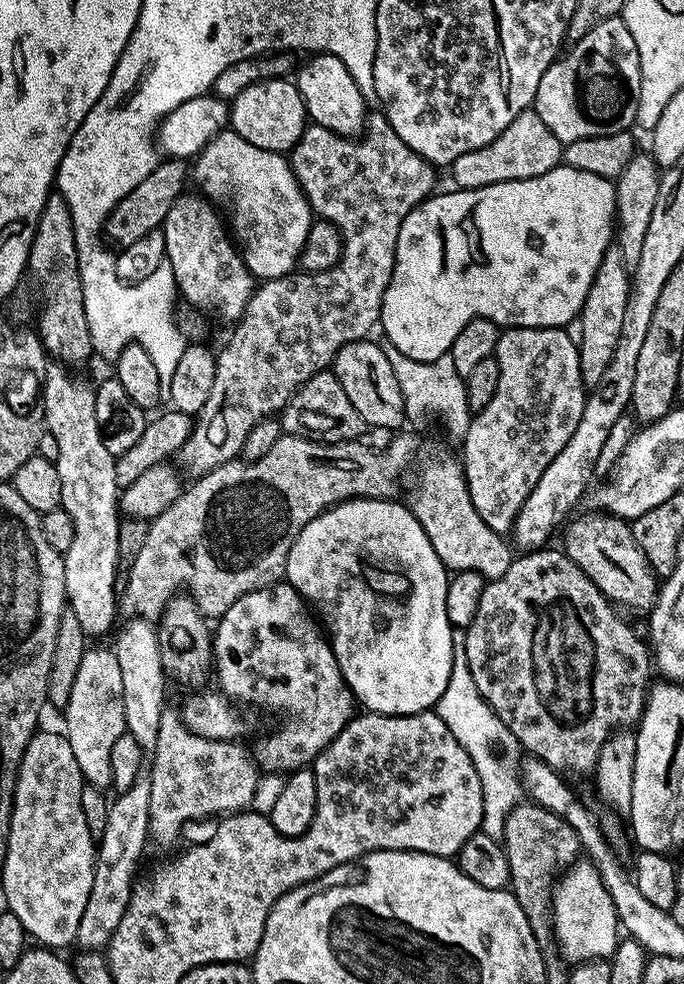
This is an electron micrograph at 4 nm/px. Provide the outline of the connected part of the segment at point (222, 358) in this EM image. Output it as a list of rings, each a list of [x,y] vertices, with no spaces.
[[[376,114],[376,116],[369,115],[367,117],[366,127],[363,129],[362,135],[359,138],[337,136],[336,133],[326,130],[321,124],[309,123],[308,127],[304,129],[302,138],[290,153],[290,163],[292,165],[292,172],[296,175],[296,180],[300,183],[300,188],[304,191],[304,197],[308,200],[308,205],[312,207],[313,213],[317,217],[328,220],[340,232],[340,237],[343,240],[340,260],[328,272],[293,274],[291,276],[283,276],[277,280],[265,280],[252,293],[250,302],[244,307],[243,316],[240,317],[238,323],[233,327],[237,328],[233,330],[232,337],[225,342],[224,349],[218,352],[216,356],[216,373],[214,374],[214,386],[210,386],[210,398],[206,398],[206,406],[202,406],[202,410],[195,417],[190,438],[186,438],[186,442],[178,453],[178,461],[180,460],[181,464],[179,464],[179,467],[182,469],[183,475],[188,478],[199,478],[206,475],[210,470],[214,470],[226,462],[237,459],[243,453],[246,434],[250,434],[250,430],[254,430],[254,426],[258,426],[258,422],[275,417],[288,404],[288,399],[311,376],[331,369],[332,361],[336,359],[338,350],[342,350],[342,346],[346,346],[355,340],[365,339],[371,333],[368,331],[372,327],[374,329],[377,327],[380,319],[380,303],[384,300],[384,291],[387,290],[388,284],[392,280],[392,271],[396,265],[398,230],[402,226],[406,214],[410,214],[412,208],[416,208],[423,200],[433,195],[435,188],[432,187],[436,184],[436,176],[432,173],[435,172],[433,165],[429,164],[427,160],[422,159],[418,154],[414,154],[414,150],[410,150],[406,146],[406,142],[402,142],[402,138],[398,138],[398,134],[394,134],[390,122],[382,114]]]

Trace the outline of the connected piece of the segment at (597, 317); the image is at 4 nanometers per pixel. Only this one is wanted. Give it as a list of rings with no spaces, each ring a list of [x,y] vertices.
[[[619,254],[605,256],[594,274],[594,282],[586,294],[586,302],[578,317],[578,347],[580,350],[580,369],[585,385],[595,386],[602,382],[602,374],[606,374],[606,366],[610,366],[610,358],[614,358],[614,350],[618,346],[618,338],[622,334],[622,317],[626,314],[628,296],[632,293],[632,277],[624,269],[626,261]]]

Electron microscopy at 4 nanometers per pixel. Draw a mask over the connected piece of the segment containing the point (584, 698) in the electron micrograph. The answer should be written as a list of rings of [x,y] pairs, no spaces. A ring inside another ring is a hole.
[[[545,546],[539,550],[528,550],[517,555],[513,559],[512,565],[506,570],[506,574],[502,574],[497,580],[488,580],[485,583],[482,590],[482,599],[478,601],[478,614],[474,614],[474,622],[470,622],[470,626],[464,633],[466,662],[470,666],[470,674],[474,678],[474,686],[478,686],[478,694],[482,694],[482,698],[498,714],[498,718],[508,727],[510,734],[523,751],[525,748],[528,754],[531,754],[537,760],[546,762],[558,773],[591,773],[598,762],[598,754],[602,750],[602,746],[612,737],[612,733],[620,729],[628,730],[638,725],[644,712],[650,687],[648,675],[653,675],[654,660],[650,655],[649,645],[645,643],[642,636],[642,641],[640,641],[639,634],[619,614],[621,615],[612,601],[604,597],[602,590],[598,590],[598,586],[594,586],[592,579],[563,550],[556,549],[555,552],[552,546]],[[539,632],[540,656],[546,663],[552,664],[552,688],[556,692],[560,692],[564,688],[565,692],[564,700],[560,696],[553,698],[552,708],[547,708],[544,705],[544,700],[540,697],[540,688],[536,685],[536,635]]]

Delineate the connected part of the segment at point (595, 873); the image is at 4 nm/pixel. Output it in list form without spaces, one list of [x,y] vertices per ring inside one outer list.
[[[577,859],[576,863],[555,881],[552,894],[552,928],[556,931],[560,955],[572,966],[584,964],[587,960],[611,957],[612,951],[616,949],[616,907],[602,882],[600,871],[591,860]]]

